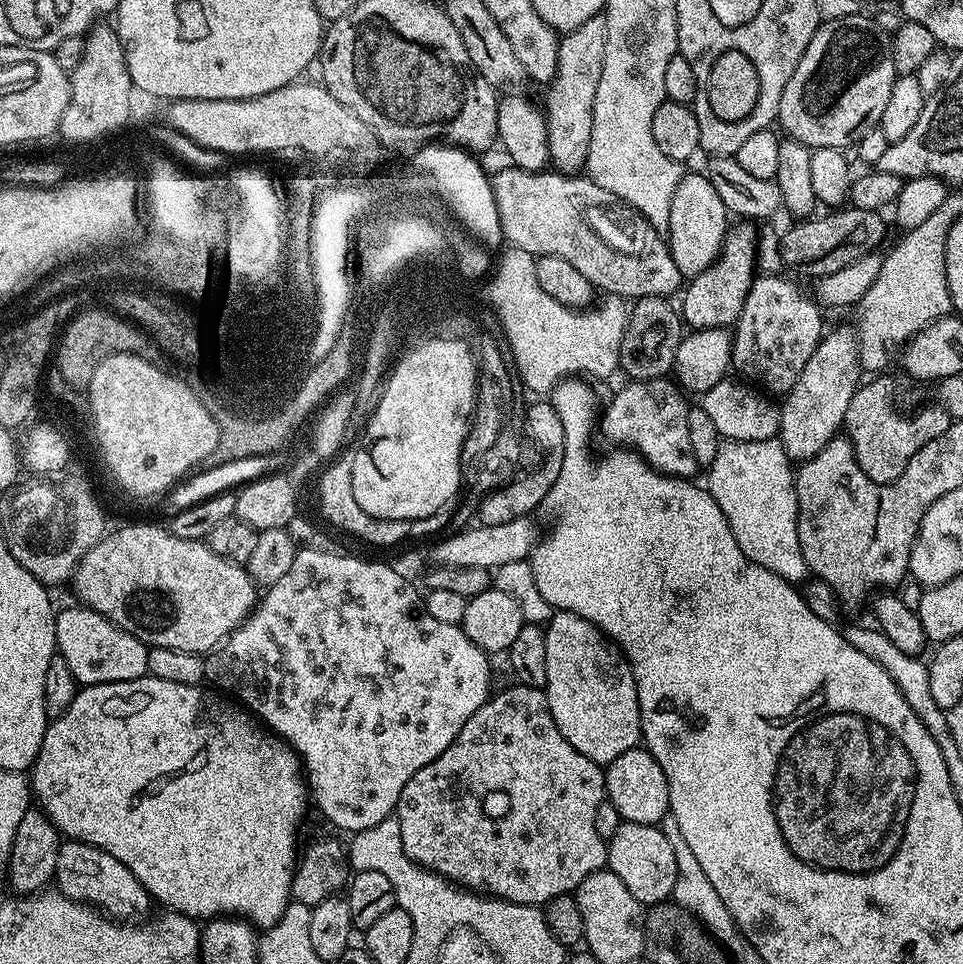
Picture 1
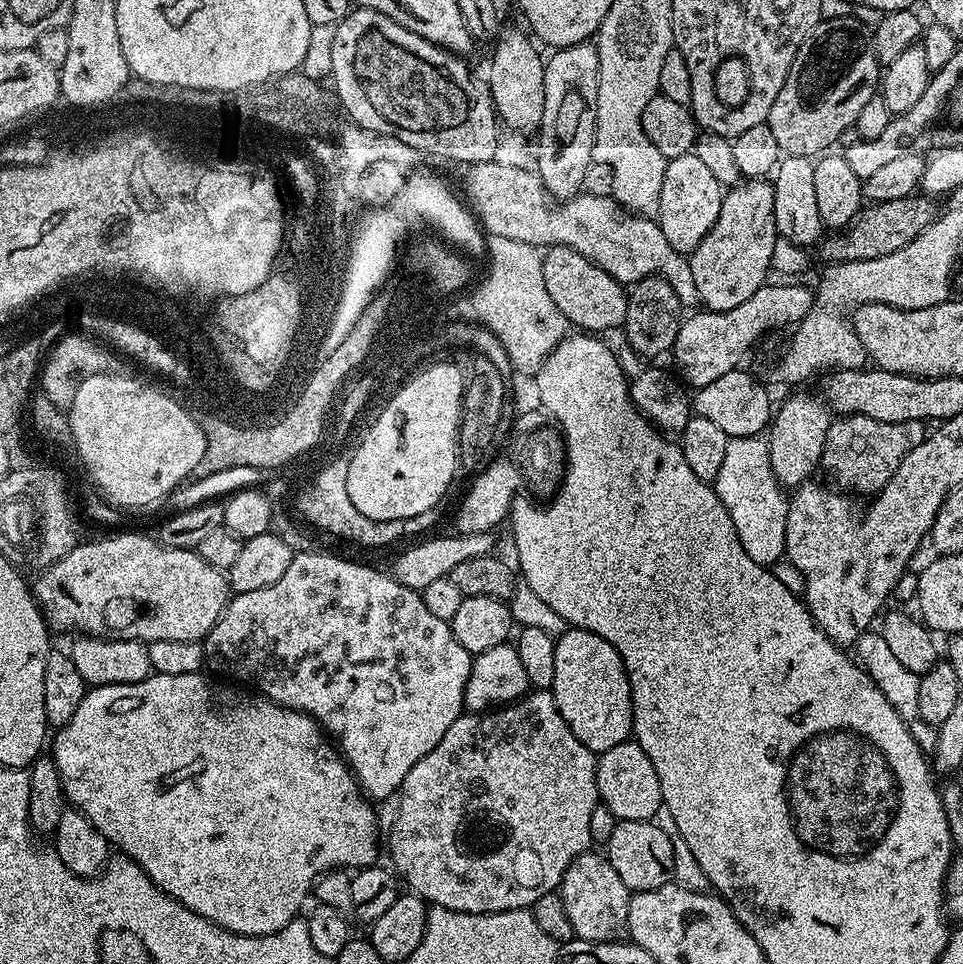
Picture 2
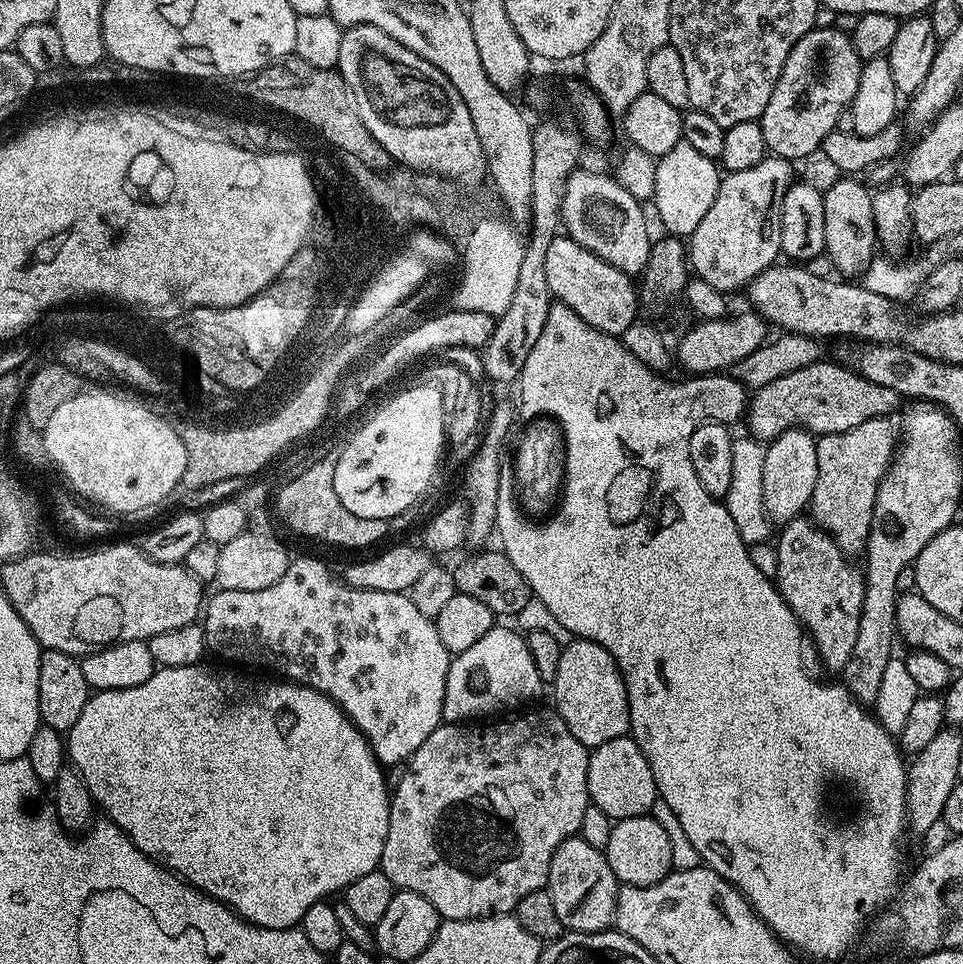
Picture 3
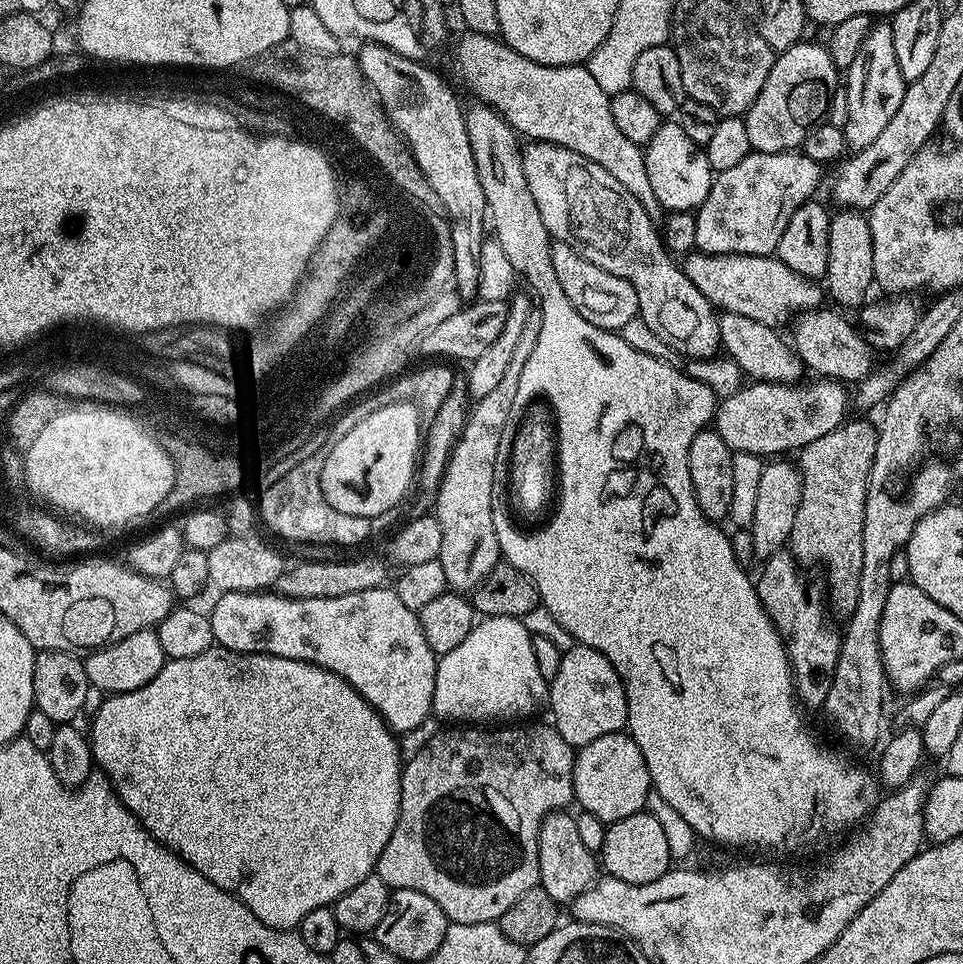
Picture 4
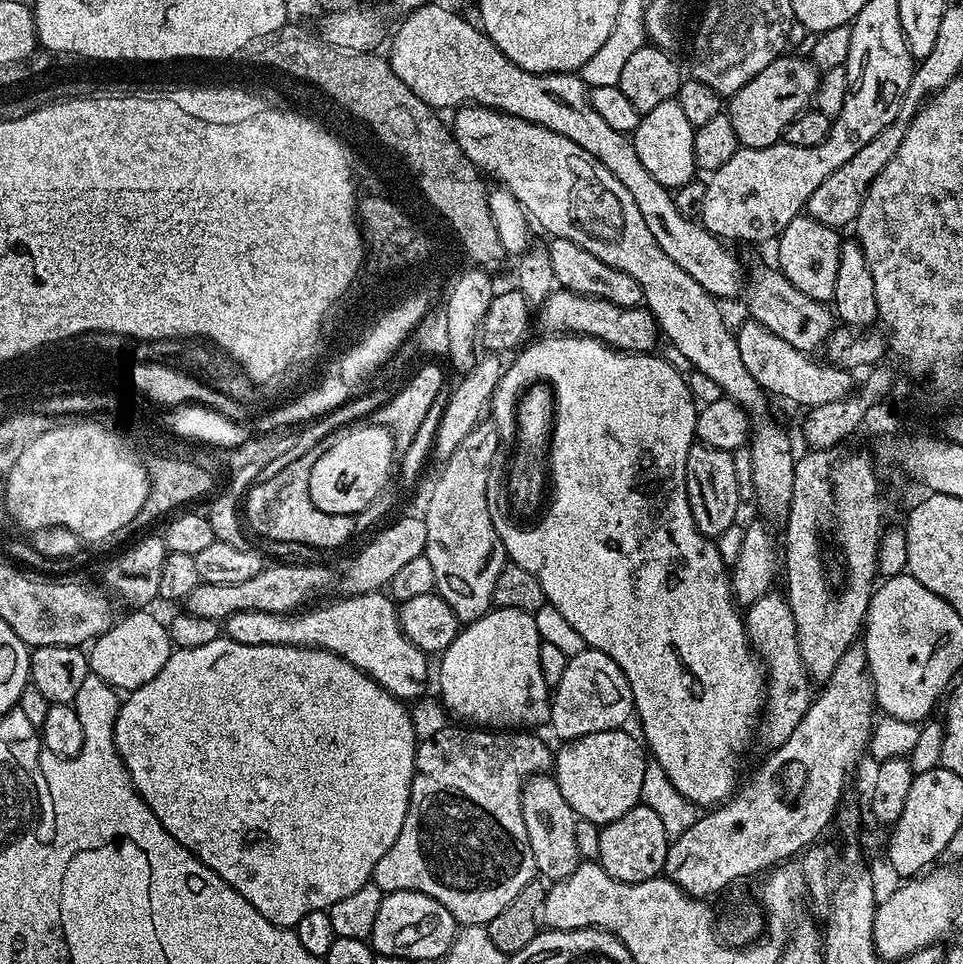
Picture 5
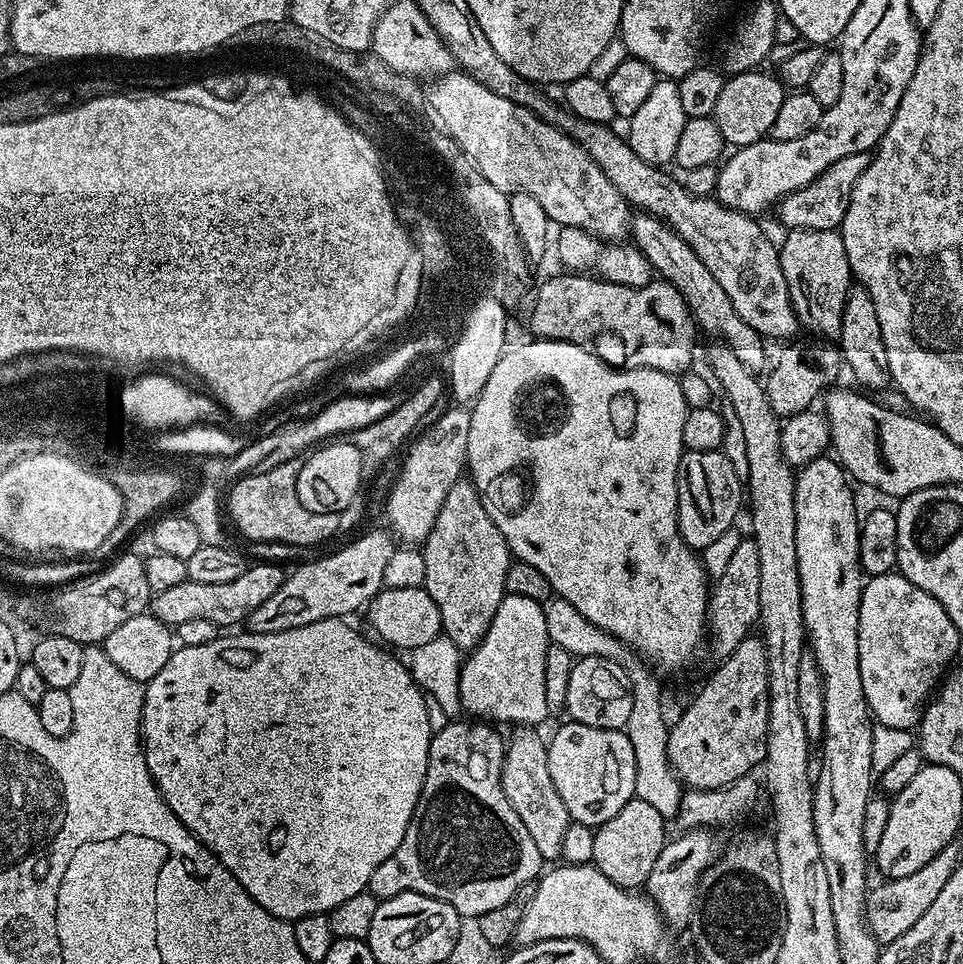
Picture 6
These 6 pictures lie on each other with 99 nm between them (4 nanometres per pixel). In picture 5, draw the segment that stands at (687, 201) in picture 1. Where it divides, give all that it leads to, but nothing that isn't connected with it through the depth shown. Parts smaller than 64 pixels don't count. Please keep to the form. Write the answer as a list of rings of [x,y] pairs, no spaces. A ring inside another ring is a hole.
[[[679,99],[667,100],[654,110],[643,113],[635,132],[630,139],[638,158],[654,178],[666,189],[675,190],[690,183],[698,169],[694,158],[694,134],[696,129],[690,126],[686,114],[682,111]]]

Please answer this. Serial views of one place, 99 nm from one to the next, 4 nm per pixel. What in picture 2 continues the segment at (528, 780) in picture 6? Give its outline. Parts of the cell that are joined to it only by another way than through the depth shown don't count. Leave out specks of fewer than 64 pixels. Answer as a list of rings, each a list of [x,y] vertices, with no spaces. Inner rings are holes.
[[[596,850],[583,852],[566,870],[558,889],[570,918],[573,937],[599,944],[610,944],[625,939],[628,926],[628,897],[626,882],[618,878],[618,870],[610,866],[607,855]]]

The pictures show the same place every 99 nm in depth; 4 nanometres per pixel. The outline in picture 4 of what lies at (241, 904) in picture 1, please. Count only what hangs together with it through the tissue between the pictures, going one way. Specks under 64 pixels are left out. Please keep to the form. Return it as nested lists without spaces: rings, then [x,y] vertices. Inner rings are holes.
[[[213,646],[210,650],[206,650],[206,654],[198,654],[194,658],[168,660],[159,670],[157,676],[152,678],[148,684],[138,689],[132,689],[129,692],[112,694],[107,698],[101,699],[100,707],[95,709],[91,715],[92,732],[90,731],[90,743],[92,746],[92,759],[95,767],[108,777],[108,783],[112,785],[120,803],[139,818],[140,825],[156,841],[160,844],[165,844],[175,856],[182,857],[190,867],[198,870],[206,878],[210,878],[210,882],[214,882],[214,886],[226,890],[231,896],[237,896],[257,918],[262,922],[266,922],[266,926],[271,928],[295,929],[302,922],[302,918],[306,918],[306,914],[310,914],[310,910],[318,910],[335,904],[338,897],[346,894],[346,890],[358,886],[358,882],[362,882],[362,878],[373,875],[382,850],[386,850],[386,842],[390,842],[390,834],[394,834],[394,826],[398,822],[398,814],[400,813],[400,773],[402,771],[402,756],[400,760],[400,748],[396,745],[396,740],[398,740],[397,733],[393,732],[388,723],[376,713],[374,706],[370,706],[370,702],[366,702],[366,698],[362,698],[362,694],[358,690],[354,690],[354,686],[350,686],[350,682],[346,682],[342,678],[338,678],[338,674],[334,674],[325,668],[314,666],[310,662],[302,662],[294,658],[278,658],[277,656],[267,656],[266,654],[231,652],[225,648]]]

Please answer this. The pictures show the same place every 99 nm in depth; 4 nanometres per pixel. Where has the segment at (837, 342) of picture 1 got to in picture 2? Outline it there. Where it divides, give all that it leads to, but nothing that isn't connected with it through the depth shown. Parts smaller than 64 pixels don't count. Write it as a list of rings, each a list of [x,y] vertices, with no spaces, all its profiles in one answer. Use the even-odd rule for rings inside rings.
[[[792,396],[784,405],[775,409],[770,433],[767,437],[770,450],[770,464],[774,466],[774,474],[781,486],[788,490],[795,490],[801,484],[809,483],[813,479],[812,471],[820,468],[822,450],[826,446],[826,432],[830,430],[834,416],[823,399],[815,400],[812,396]]]

